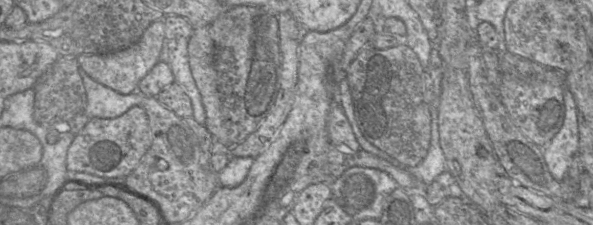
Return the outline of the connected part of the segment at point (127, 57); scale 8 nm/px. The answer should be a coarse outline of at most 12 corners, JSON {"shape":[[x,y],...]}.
{"shape":[[152,22],[130,47],[82,54],[80,68],[121,94],[159,62],[164,22]]}

